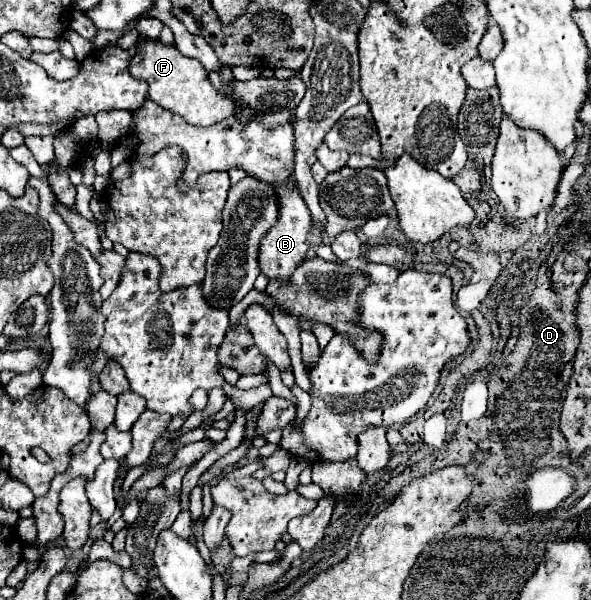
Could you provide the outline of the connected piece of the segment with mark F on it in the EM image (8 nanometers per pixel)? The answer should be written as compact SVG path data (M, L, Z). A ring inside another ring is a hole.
M138 36L136 54L130 60L130 74L148 84L148 98L152 102L182 116L190 124L210 126L228 118L236 110L236 104L224 94L220 96L220 92L208 82L204 66L200 66L194 58L180 54L174 44Z

